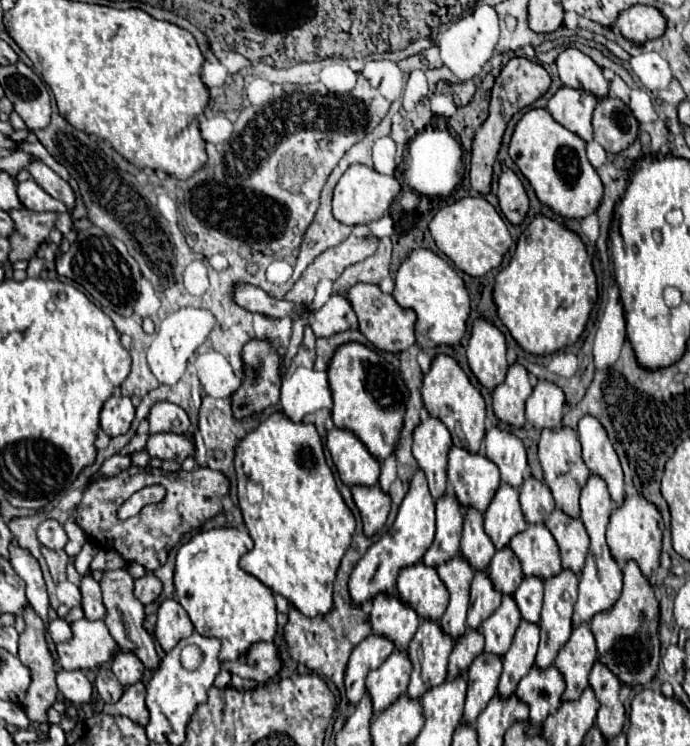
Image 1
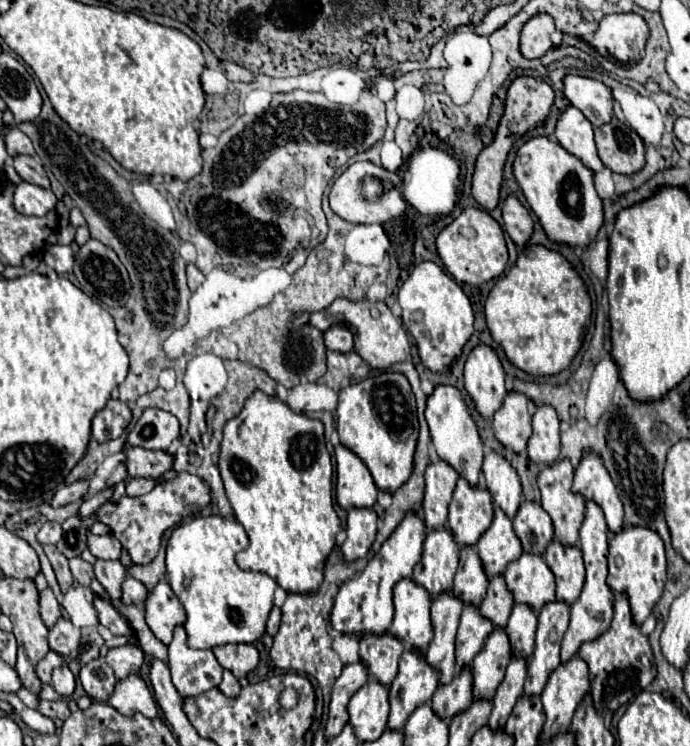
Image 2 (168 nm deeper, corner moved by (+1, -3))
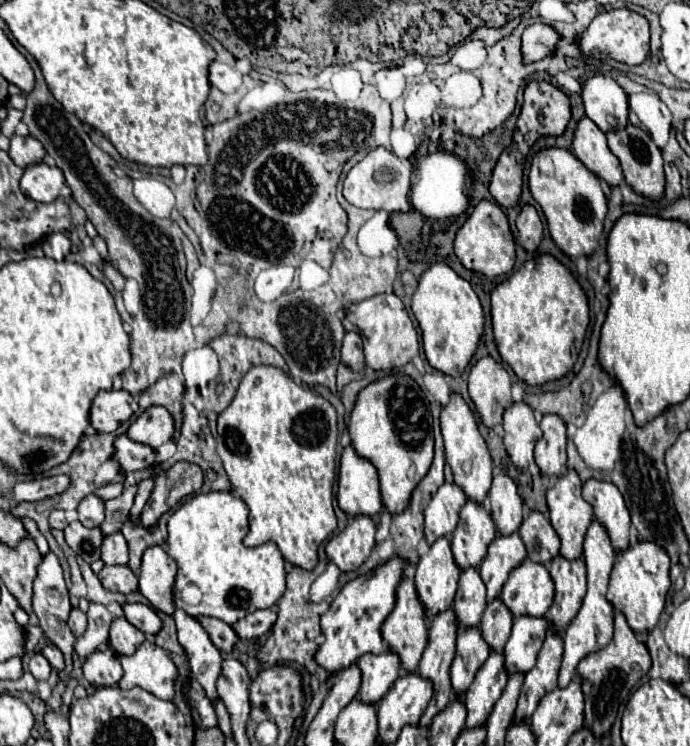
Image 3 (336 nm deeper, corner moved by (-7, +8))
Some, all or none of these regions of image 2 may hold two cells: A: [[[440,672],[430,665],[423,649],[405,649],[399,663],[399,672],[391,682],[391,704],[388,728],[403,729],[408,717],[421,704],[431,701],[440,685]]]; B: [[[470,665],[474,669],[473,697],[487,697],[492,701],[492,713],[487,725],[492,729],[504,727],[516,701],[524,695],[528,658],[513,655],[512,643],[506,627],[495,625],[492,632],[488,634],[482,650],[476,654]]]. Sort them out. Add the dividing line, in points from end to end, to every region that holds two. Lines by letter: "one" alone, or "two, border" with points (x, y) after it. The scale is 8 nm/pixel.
A: one
B: two, border (513, 655), (503, 677), (491, 699)

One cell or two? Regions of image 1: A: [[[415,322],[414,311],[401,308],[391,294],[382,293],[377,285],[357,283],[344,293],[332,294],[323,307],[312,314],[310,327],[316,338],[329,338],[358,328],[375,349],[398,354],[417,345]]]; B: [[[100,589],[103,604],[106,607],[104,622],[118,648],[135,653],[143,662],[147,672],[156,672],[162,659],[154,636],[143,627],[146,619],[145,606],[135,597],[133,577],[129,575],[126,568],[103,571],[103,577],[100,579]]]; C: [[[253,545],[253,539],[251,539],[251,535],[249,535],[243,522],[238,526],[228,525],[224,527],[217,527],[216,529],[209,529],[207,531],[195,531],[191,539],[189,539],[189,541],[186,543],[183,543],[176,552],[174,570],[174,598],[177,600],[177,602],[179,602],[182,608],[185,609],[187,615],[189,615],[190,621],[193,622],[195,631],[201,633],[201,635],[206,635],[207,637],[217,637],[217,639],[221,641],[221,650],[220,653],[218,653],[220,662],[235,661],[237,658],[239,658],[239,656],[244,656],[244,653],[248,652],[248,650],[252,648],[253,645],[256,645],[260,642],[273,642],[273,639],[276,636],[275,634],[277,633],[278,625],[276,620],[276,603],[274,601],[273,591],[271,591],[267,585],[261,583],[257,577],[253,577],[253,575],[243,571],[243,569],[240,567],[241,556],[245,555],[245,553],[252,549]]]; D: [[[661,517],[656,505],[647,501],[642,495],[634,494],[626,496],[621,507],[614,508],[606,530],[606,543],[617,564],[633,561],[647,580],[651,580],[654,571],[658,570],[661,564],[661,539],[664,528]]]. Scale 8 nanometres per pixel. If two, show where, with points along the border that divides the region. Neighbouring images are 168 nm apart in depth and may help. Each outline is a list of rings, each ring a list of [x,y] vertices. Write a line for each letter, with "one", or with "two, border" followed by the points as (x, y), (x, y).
A: two, border (346, 292), (345, 295), (356, 316), (358, 327)
B: one
C: one
D: one

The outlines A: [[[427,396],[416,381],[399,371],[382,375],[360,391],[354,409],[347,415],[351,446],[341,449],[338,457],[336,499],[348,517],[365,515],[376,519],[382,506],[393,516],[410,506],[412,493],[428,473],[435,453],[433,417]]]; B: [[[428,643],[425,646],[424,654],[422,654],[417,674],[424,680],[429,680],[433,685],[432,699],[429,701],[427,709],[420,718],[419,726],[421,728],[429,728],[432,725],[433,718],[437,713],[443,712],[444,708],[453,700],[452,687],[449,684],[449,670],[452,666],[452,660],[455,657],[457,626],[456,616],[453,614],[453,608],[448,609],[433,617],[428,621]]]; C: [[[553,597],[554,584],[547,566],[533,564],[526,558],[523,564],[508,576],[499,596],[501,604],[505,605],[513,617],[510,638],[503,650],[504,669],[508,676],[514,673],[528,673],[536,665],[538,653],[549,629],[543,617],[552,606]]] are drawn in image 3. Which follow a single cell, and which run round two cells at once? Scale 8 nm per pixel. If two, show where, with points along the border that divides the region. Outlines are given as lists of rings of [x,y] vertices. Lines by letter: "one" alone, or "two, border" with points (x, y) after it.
A: two, border (351, 446), (377, 471), (379, 492), (383, 505)
B: one
C: two, border (513, 618), (522, 615), (539, 616), (542, 618)

